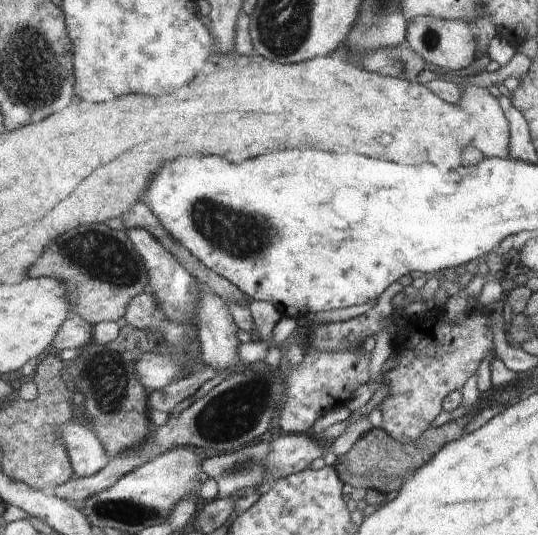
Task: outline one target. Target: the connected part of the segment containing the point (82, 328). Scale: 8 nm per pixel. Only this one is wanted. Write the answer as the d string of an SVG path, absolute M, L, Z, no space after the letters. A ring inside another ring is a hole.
M72 315L72 317L61 327L53 345L53 350L63 351L69 349L79 350L81 347L94 342L94 327L82 316Z

